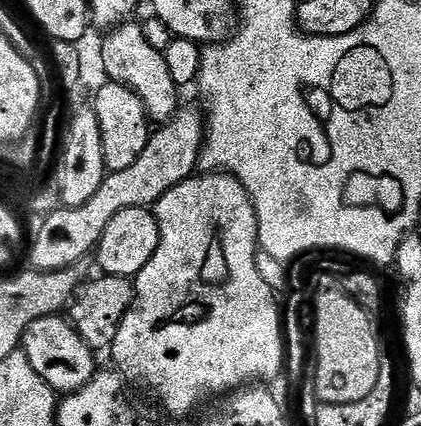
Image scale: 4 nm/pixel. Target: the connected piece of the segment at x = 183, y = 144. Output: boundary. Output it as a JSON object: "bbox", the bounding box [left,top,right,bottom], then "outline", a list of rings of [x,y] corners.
{"bbox":[30,109,206,271],"outline":[[[179,109],[178,113],[169,122],[159,125],[153,131],[144,148],[144,152],[132,164],[132,168],[124,168],[107,173],[100,184],[99,191],[82,207],[72,209],[59,208],[54,214],[50,215],[46,227],[38,234],[38,239],[34,242],[34,247],[30,250],[30,258],[33,269],[40,271],[47,270],[68,270],[79,265],[85,254],[95,253],[98,241],[104,236],[104,228],[116,216],[116,212],[124,212],[128,208],[150,208],[154,203],[159,202],[166,193],[172,188],[176,188],[187,178],[191,177],[199,169],[202,156],[202,143],[206,140],[206,124],[201,113],[194,110]]]}

